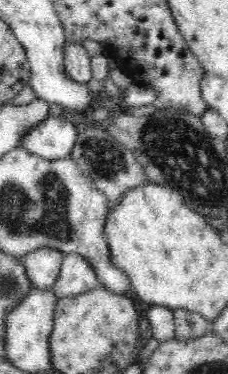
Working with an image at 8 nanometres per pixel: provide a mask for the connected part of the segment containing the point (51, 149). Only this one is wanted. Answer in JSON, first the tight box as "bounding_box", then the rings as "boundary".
{"bounding_box":[20,116,78,160],"boundary":[[[47,116],[29,128],[20,146],[46,160],[70,157],[78,136],[75,124],[62,116]]]}

